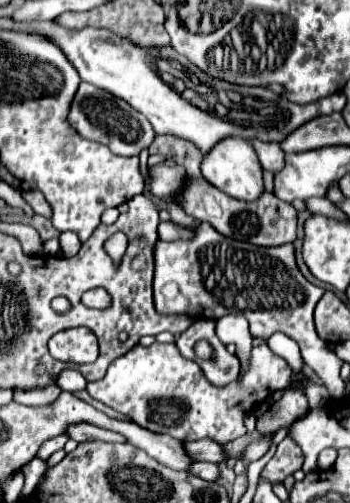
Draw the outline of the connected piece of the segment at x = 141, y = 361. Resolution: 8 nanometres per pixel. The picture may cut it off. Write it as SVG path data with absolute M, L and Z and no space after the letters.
M160 342L152 346L134 346L128 354L116 358L108 366L108 372L102 380L90 382L86 386L94 400L118 410L150 432L170 434L180 442L212 438L222 444L246 434L244 416L250 414L258 402L264 402L274 392L286 392L294 388L300 388L306 394L310 408L324 408L330 400L324 386L312 382L302 372L294 372L282 356L268 348L266 342L260 342L252 348L248 364L240 370L240 376L222 388L212 386L202 374L200 366L184 358L176 344Z

